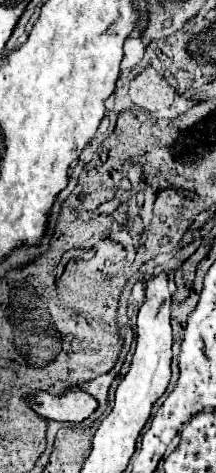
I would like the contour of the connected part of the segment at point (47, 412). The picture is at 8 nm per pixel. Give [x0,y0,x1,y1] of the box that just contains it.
[24,390,98,422]

